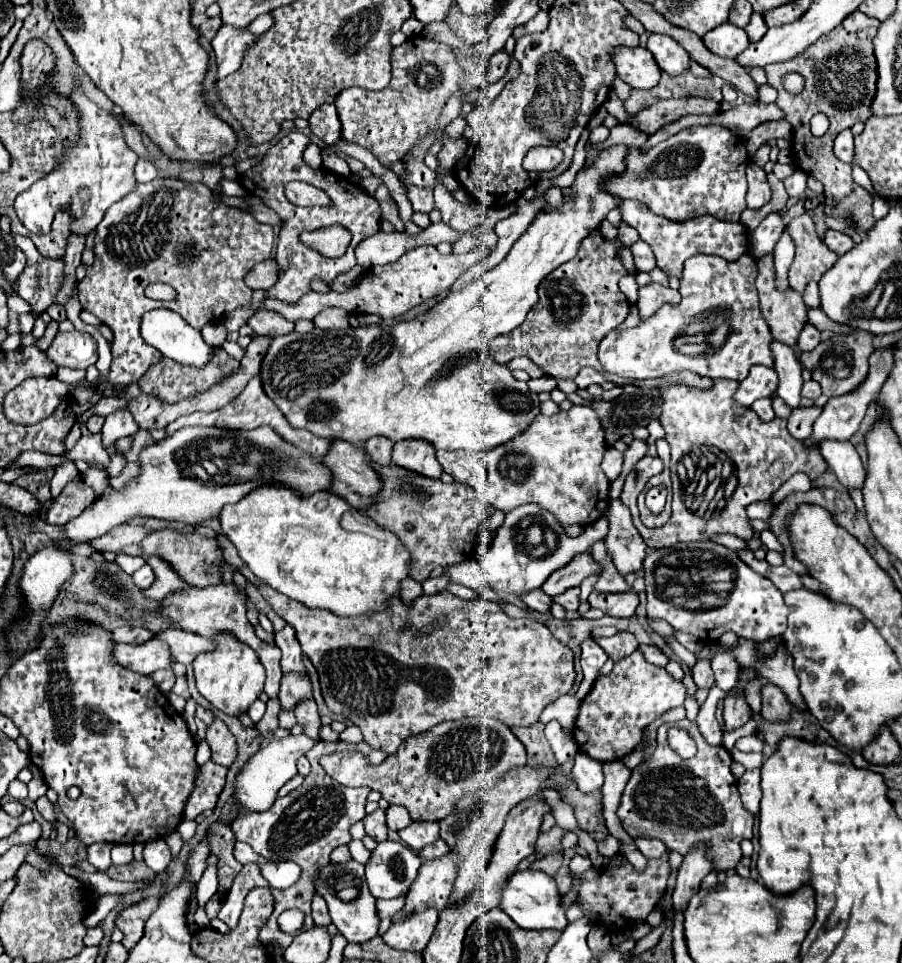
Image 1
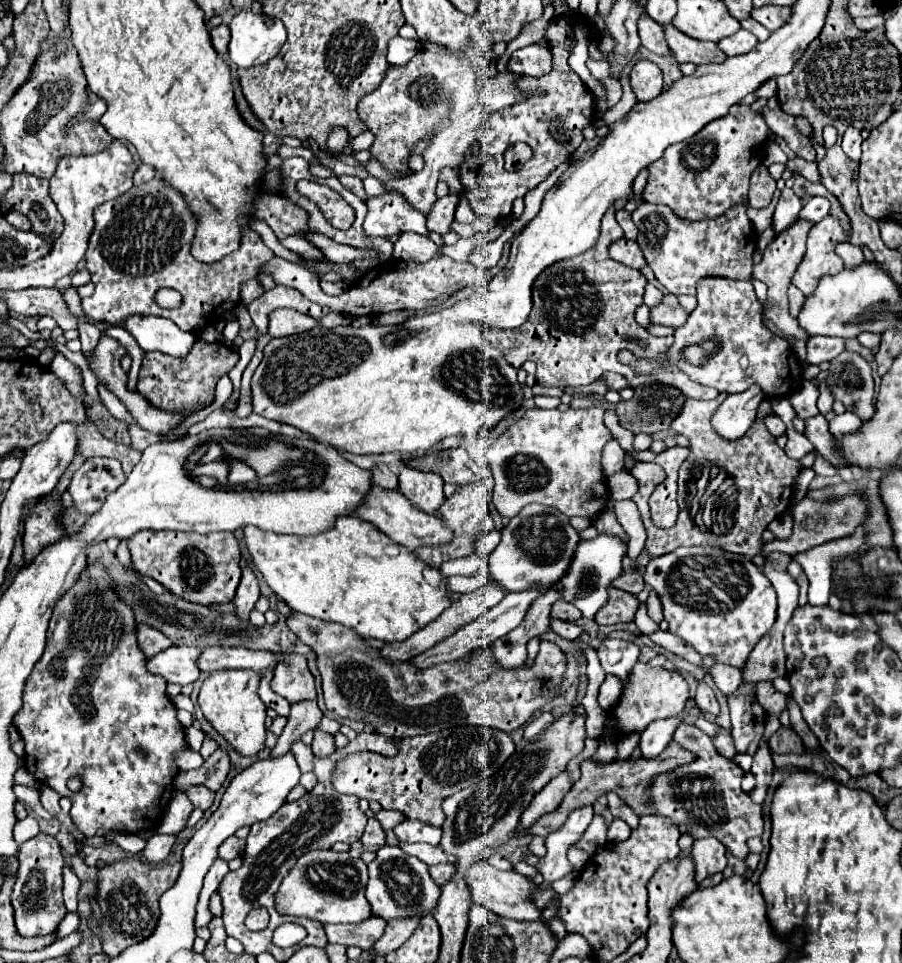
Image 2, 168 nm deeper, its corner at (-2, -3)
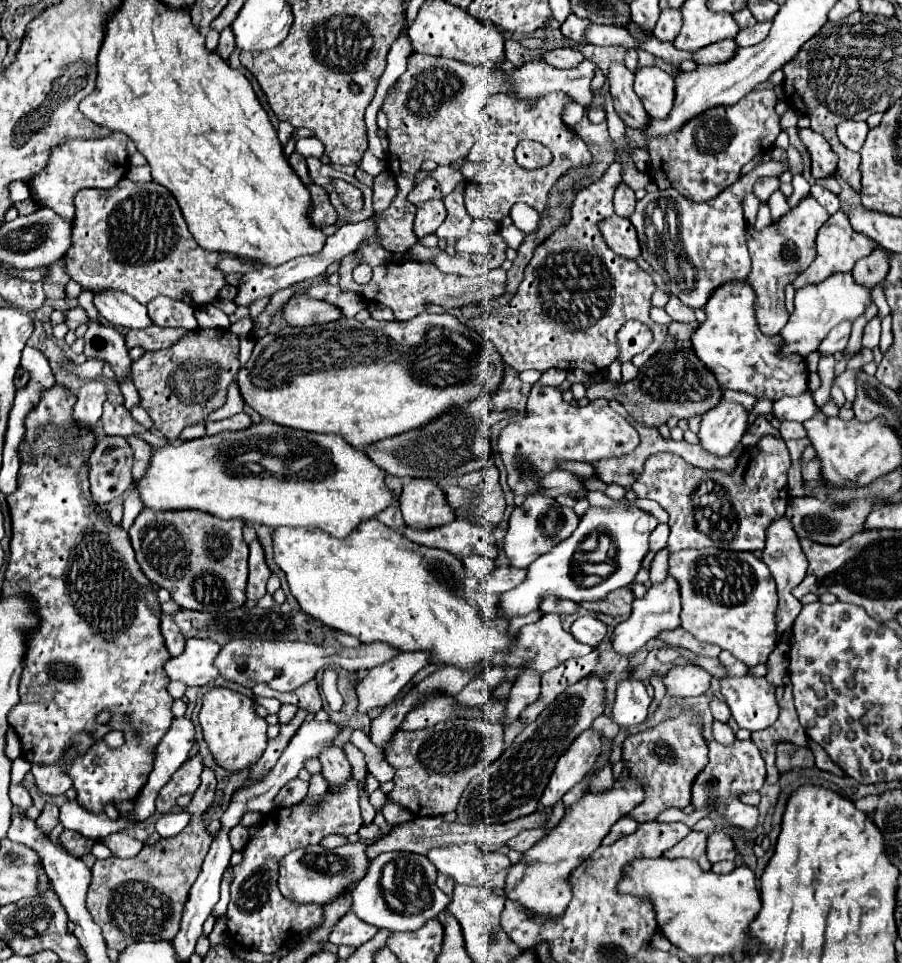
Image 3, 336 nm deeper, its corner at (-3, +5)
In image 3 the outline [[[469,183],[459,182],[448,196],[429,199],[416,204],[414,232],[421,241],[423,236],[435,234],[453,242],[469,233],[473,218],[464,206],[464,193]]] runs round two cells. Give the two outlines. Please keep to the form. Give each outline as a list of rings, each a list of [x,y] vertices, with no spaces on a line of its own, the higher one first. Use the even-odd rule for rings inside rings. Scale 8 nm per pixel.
[[[466,180],[459,182],[448,196],[442,198],[447,217],[434,232],[440,239],[447,239],[453,242],[459,238],[463,238],[469,233],[469,227],[473,218],[468,215],[464,206],[464,193],[467,191],[469,183]]]
[[[429,199],[416,204],[414,232],[421,241],[423,236],[434,234],[441,226],[447,211],[442,199]]]

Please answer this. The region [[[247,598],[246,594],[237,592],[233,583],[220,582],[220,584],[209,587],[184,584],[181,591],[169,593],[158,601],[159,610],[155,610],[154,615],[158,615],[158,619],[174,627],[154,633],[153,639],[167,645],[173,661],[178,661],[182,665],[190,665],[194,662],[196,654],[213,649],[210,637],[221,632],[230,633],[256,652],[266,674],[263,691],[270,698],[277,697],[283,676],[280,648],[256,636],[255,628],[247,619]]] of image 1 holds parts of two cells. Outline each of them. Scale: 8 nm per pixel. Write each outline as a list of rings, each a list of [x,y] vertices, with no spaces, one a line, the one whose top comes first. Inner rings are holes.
[[[220,582],[220,584],[209,587],[194,587],[184,584],[181,591],[169,593],[158,601],[159,610],[155,610],[154,615],[158,615],[158,619],[169,625],[202,637],[210,638],[221,632],[234,635],[256,652],[266,674],[263,691],[270,698],[277,697],[283,676],[280,648],[266,643],[256,636],[255,628],[247,619],[247,598],[246,594],[237,592],[233,583]]]
[[[177,627],[163,629],[159,633],[154,633],[153,639],[165,643],[173,661],[178,661],[182,665],[192,664],[196,654],[213,649],[210,638],[183,631]]]

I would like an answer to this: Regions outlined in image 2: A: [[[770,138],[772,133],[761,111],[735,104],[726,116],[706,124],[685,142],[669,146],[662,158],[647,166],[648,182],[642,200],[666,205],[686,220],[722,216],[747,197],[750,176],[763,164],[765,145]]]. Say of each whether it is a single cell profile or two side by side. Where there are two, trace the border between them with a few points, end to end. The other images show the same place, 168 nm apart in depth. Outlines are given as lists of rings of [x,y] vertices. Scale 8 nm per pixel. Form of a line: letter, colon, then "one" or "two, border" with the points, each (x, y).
A: one

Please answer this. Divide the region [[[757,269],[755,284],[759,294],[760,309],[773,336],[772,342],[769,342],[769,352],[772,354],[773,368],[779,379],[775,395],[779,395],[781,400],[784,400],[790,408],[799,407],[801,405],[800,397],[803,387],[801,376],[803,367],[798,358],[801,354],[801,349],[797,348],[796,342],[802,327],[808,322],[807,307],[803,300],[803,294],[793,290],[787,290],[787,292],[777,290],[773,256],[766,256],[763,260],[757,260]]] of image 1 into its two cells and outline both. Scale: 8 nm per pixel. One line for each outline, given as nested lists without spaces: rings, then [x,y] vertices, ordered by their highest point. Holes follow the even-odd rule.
[[[766,256],[763,260],[757,260],[757,269],[758,273],[755,284],[759,294],[759,304],[764,320],[767,321],[773,338],[779,338],[779,341],[783,341],[796,348],[796,354],[799,357],[801,349],[797,348],[797,338],[804,324],[808,322],[807,307],[803,300],[803,294],[793,290],[787,290],[787,292],[777,290],[775,286],[773,256]]]
[[[772,338],[772,342],[769,342],[769,352],[772,354],[773,368],[779,379],[775,395],[779,395],[790,408],[799,407],[803,367],[796,354],[796,348],[779,341],[779,338]]]

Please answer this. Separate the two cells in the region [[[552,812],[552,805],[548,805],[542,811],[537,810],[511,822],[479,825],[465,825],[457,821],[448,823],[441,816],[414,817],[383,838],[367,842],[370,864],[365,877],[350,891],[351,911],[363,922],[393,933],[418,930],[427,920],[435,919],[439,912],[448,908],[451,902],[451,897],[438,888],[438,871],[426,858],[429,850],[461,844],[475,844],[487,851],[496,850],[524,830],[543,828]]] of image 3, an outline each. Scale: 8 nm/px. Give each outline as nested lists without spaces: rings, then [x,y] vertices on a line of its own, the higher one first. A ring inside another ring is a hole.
[[[548,805],[542,811],[537,810],[535,813],[531,813],[531,815],[516,818],[515,820],[511,820],[511,822],[479,825],[465,825],[457,821],[448,823],[443,821],[443,817],[441,816],[418,816],[408,821],[408,823],[404,823],[402,826],[395,828],[393,832],[390,832],[383,838],[377,839],[377,841],[367,842],[367,856],[369,857],[369,861],[372,861],[378,854],[390,851],[412,852],[412,854],[426,855],[432,848],[444,848],[461,844],[475,844],[487,851],[496,850],[524,830],[543,828],[547,824],[552,812],[552,805]]]
[[[382,852],[370,861],[365,877],[350,891],[351,911],[363,922],[393,933],[418,930],[450,905],[451,897],[438,888],[437,876],[438,871],[426,855]]]

